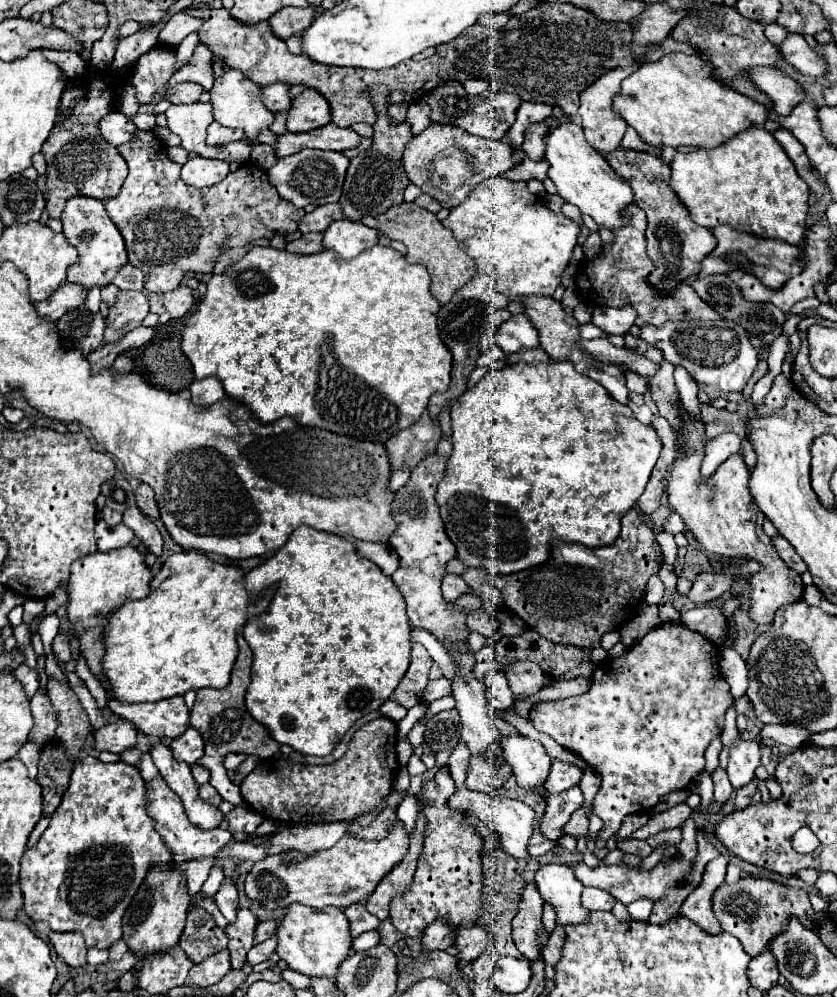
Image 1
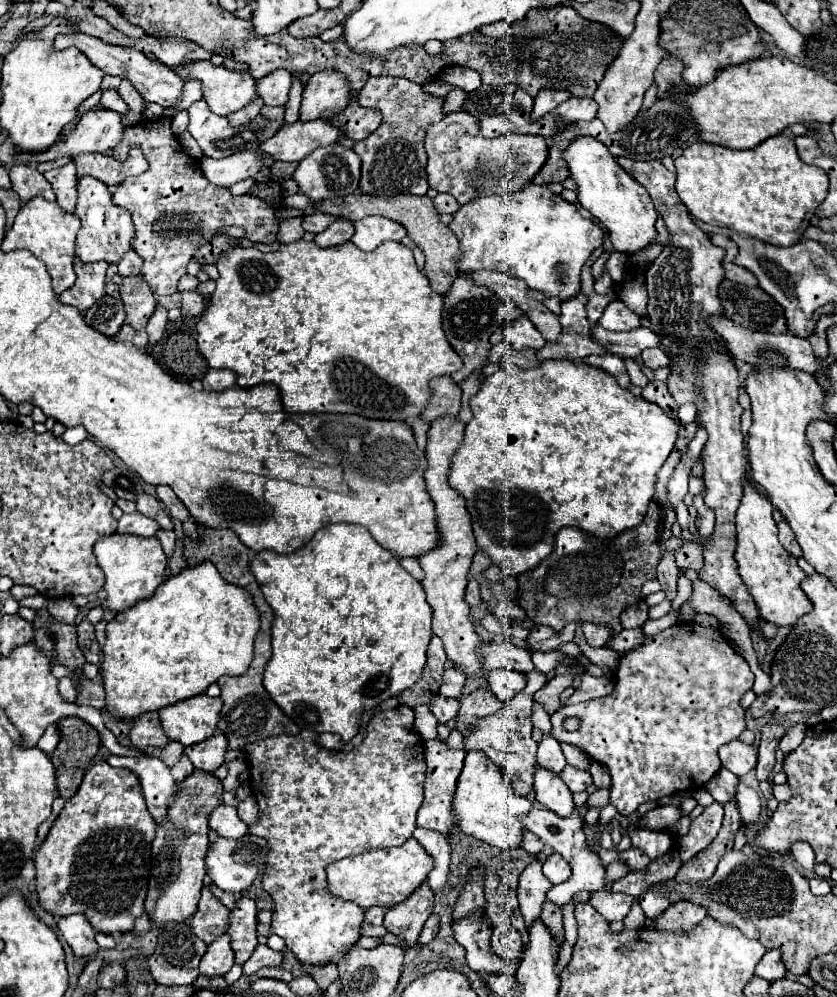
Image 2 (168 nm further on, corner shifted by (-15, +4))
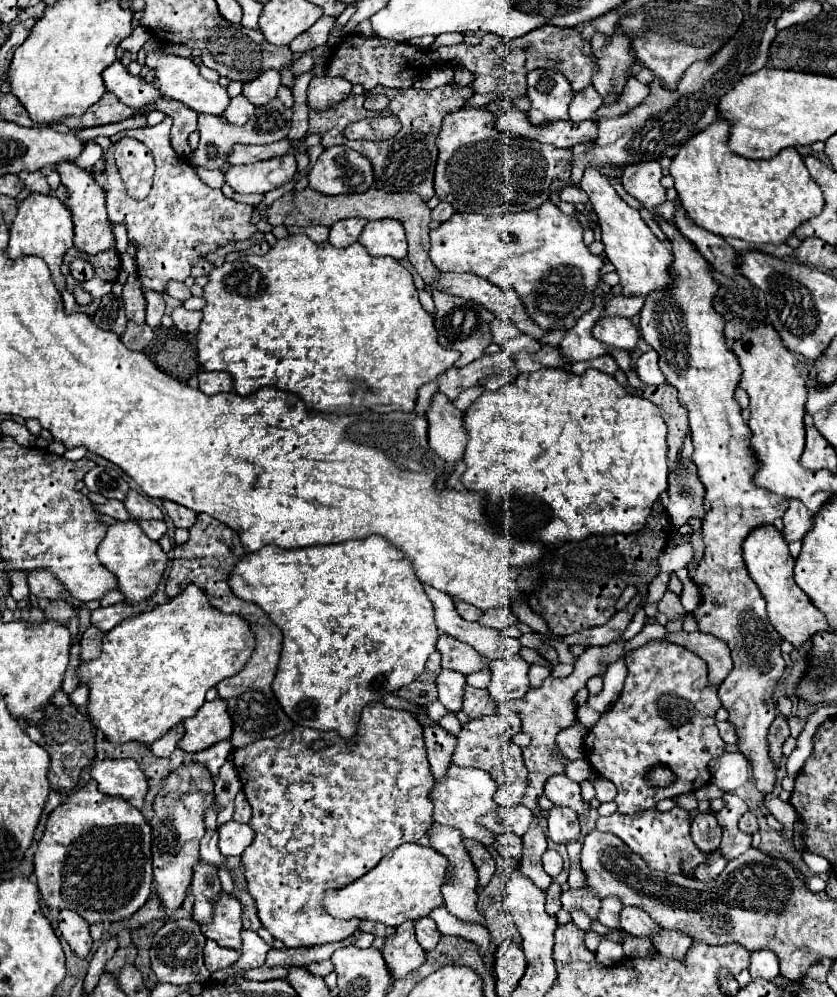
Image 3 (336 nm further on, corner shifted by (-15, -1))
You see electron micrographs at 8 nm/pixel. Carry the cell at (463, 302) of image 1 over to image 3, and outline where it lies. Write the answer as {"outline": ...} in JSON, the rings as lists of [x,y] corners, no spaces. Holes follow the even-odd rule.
{"outline":[[[432,289],[430,291],[434,297],[434,305],[436,305],[436,315],[434,315],[434,325],[438,329],[438,341],[446,347],[446,349],[454,349],[460,351],[460,359],[454,363],[456,367],[464,367],[476,359],[480,359],[484,355],[484,349],[492,343],[492,335],[490,335],[490,323],[496,319],[496,315],[492,311],[488,311],[484,305],[474,303],[474,301],[466,301],[462,297],[456,295],[448,295],[444,291]]]}

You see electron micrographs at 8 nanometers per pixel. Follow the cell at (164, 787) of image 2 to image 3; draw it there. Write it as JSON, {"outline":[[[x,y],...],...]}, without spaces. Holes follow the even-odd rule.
{"outline":[[[102,759],[102,761],[96,761],[92,765],[92,777],[98,781],[98,789],[102,793],[124,797],[134,807],[144,809],[146,793],[148,793],[148,779],[146,779],[142,767],[134,759]]]}

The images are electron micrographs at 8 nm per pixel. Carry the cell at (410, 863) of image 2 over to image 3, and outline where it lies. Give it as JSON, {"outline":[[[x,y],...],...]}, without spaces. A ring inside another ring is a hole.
{"outline":[[[404,843],[396,851],[386,855],[366,875],[344,887],[328,889],[324,895],[324,907],[334,917],[356,917],[398,927],[408,919],[416,921],[420,917],[426,917],[434,907],[444,903],[440,887],[446,879],[446,867],[448,861],[444,859],[444,855],[440,855],[432,847]]]}

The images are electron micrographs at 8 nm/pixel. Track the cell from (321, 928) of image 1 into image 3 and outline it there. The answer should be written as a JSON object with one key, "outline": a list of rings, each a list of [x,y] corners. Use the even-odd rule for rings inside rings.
{"outline":[[[376,701],[362,711],[356,735],[360,741],[356,749],[348,751],[344,741],[338,741],[336,731],[294,727],[288,735],[258,739],[232,753],[232,763],[254,813],[248,825],[256,837],[242,853],[248,893],[256,901],[262,927],[286,947],[314,947],[352,937],[360,921],[328,915],[322,905],[324,889],[358,879],[402,843],[414,843],[424,837],[426,829],[434,823],[430,801],[434,775],[424,751],[424,733],[418,719],[410,711],[390,709]],[[316,739],[326,741],[326,747],[312,751],[310,745]]]}

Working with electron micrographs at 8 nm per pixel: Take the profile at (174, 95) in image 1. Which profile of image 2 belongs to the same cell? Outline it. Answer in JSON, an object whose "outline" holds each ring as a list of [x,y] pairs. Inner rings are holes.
{"outline":[[[78,32],[78,34],[68,34],[68,36],[58,36],[58,38],[54,40],[54,46],[56,46],[58,50],[68,48],[68,46],[76,46],[76,48],[82,50],[82,52],[90,58],[90,62],[92,62],[94,66],[98,66],[104,74],[120,76],[120,78],[130,80],[130,84],[136,88],[136,92],[142,96],[144,102],[156,102],[156,104],[160,104],[160,106],[164,106],[164,108],[170,108],[170,106],[176,104],[176,100],[178,100],[178,96],[180,96],[180,92],[182,92],[184,82],[180,80],[180,76],[178,76],[172,68],[164,66],[164,64],[158,62],[158,60],[146,58],[146,56],[144,56],[142,52],[138,52],[136,48],[110,46],[110,44],[104,44],[102,40],[92,38],[92,36],[88,36],[88,34],[82,34],[82,32]]]}

